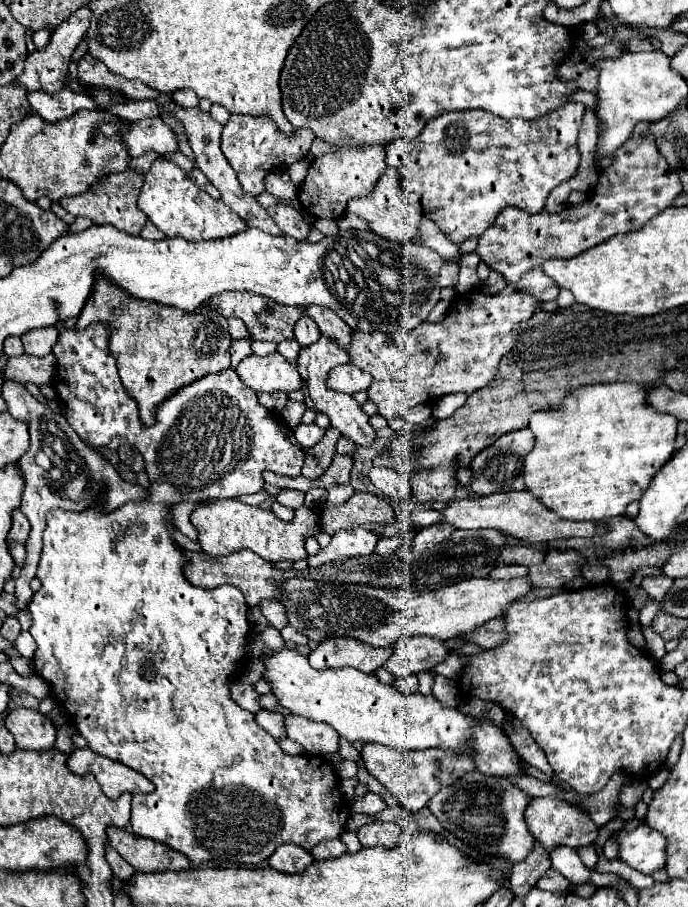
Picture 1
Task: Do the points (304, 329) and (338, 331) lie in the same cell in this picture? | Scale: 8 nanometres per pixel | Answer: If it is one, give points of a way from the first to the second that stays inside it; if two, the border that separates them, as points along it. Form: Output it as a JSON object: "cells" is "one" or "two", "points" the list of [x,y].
{"cells":"two","points":[[305,312],[307,314],[310,314],[310,317],[313,317],[316,320],[316,323],[320,328],[321,334]]}

